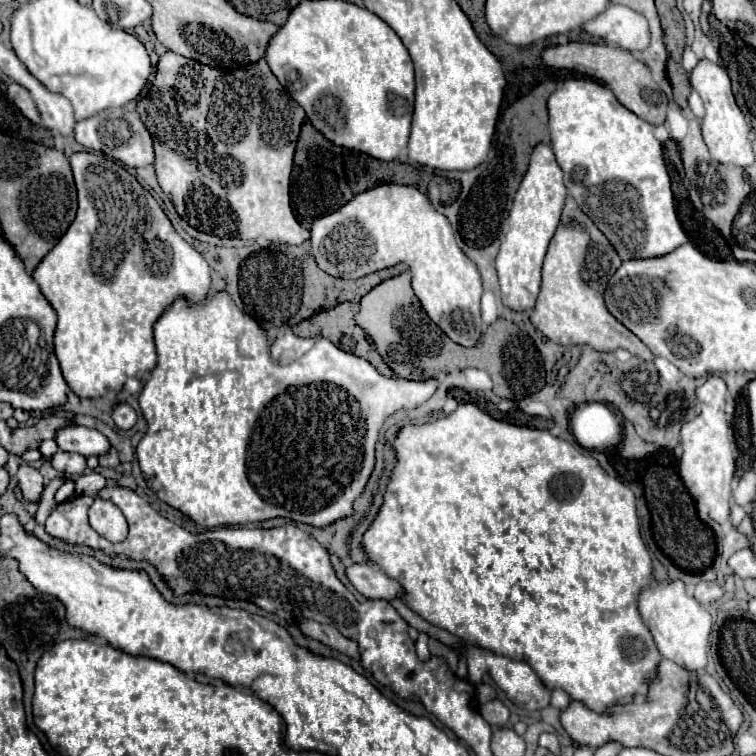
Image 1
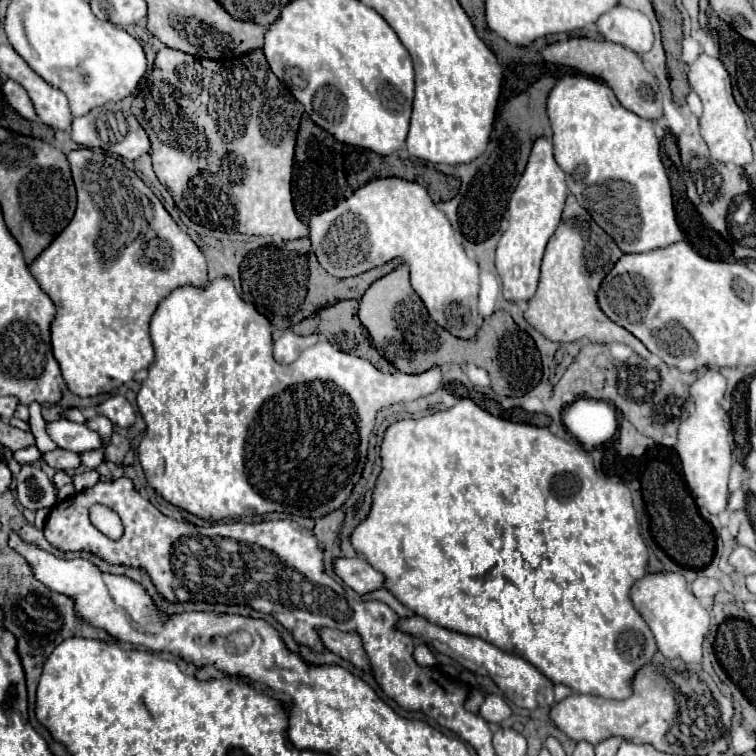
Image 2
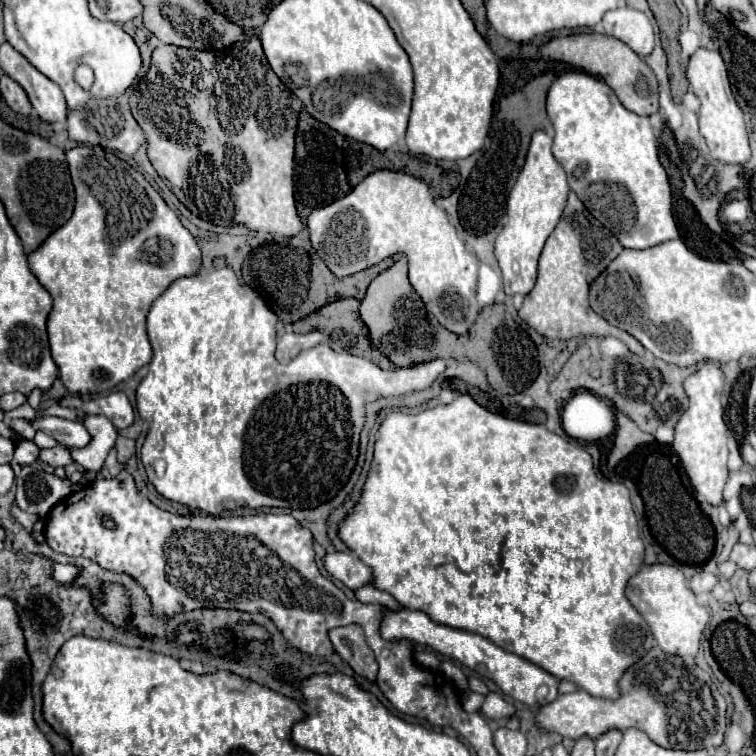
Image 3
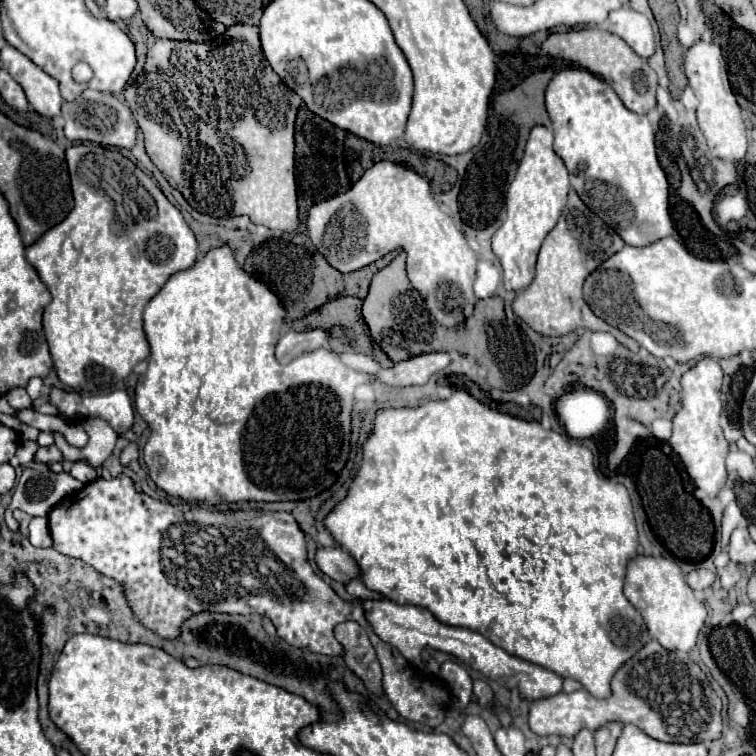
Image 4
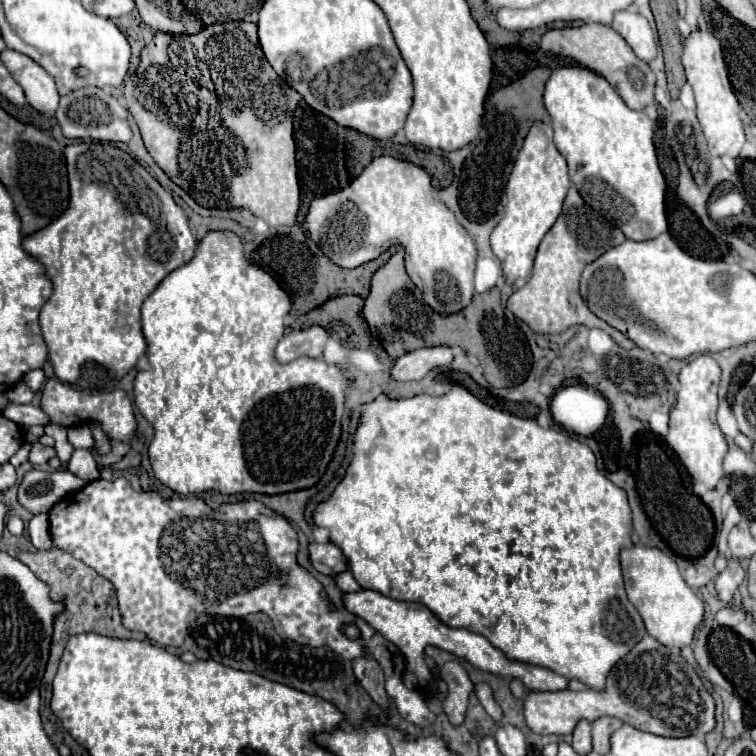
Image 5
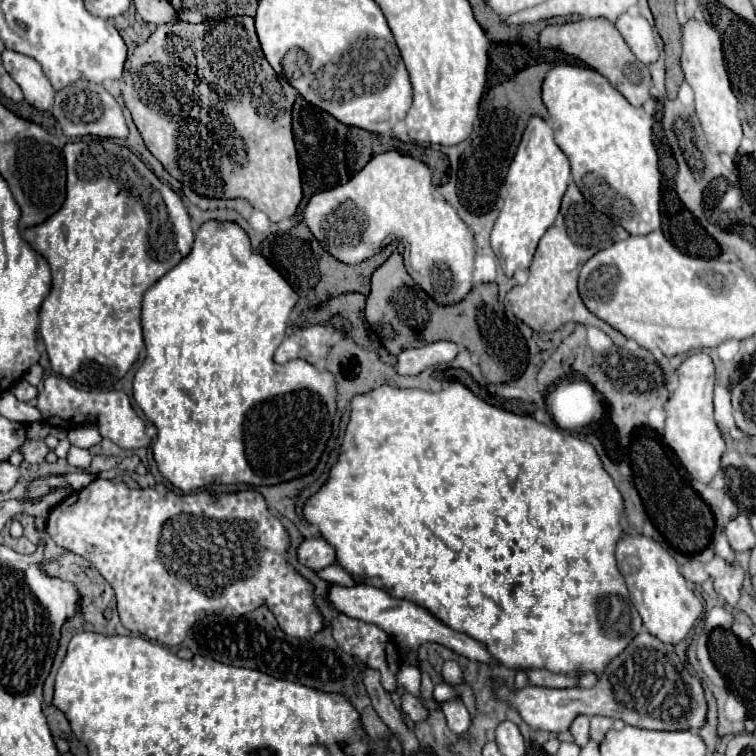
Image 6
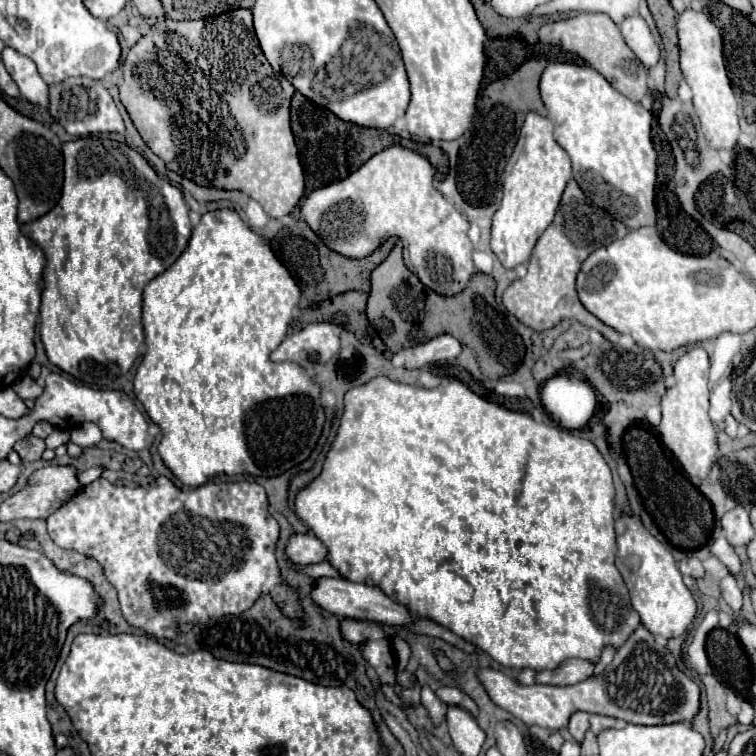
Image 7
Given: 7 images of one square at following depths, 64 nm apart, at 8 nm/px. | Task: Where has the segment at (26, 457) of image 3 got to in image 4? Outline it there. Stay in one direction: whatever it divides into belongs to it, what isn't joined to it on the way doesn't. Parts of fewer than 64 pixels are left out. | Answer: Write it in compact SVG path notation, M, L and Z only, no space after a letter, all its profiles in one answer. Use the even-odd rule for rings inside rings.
M22 442L22 444L20 444L20 448L16 450L15 455L9 463L14 468L27 465L28 462L32 462L36 448L38 448L38 444L36 444L36 442Z

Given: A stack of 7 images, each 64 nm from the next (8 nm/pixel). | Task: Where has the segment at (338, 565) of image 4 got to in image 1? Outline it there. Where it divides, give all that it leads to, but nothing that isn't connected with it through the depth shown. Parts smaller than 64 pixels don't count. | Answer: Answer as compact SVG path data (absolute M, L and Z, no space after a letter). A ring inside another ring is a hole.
M356 562L352 566L346 566L346 576L352 582L352 586L366 598L392 600L402 594L400 584L388 578L380 568L376 568L370 562Z

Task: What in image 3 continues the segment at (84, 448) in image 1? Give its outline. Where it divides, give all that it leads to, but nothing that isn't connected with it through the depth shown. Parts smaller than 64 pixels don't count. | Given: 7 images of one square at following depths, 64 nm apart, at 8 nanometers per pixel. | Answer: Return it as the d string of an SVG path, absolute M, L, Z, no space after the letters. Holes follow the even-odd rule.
M38 416L38 418L32 418L30 424L34 426L34 430L46 432L48 436L52 436L54 440L58 440L68 448L84 448L90 442L90 434L82 426L82 422L64 420L56 416L42 416L42 418Z

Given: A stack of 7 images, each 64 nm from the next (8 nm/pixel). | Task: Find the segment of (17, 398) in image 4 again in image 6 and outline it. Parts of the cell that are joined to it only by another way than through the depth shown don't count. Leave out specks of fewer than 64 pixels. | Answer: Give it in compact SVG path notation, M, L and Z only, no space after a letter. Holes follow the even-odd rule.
M26 380L16 382L16 386L12 386L10 392L12 392L18 400L24 400L24 402L30 402L30 400L34 400L34 398L38 396L38 388L32 386L32 384L26 382Z

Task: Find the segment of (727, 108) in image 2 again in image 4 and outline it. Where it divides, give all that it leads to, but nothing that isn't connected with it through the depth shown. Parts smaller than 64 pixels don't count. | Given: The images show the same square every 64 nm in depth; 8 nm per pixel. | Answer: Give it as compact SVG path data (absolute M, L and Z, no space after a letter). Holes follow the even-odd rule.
M698 40L686 50L684 56L684 68L688 76L688 84L692 86L696 98L698 98L698 124L700 130L708 142L710 154L724 160L742 160L746 154L746 126L740 116L740 106L736 102L736 96L732 94L730 82L728 82L728 70L726 62L722 58L722 50L714 42Z

